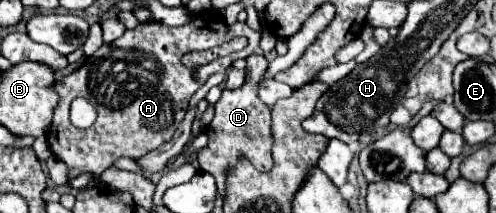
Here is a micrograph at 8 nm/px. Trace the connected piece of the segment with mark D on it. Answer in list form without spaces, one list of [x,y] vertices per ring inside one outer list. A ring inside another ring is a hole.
[[[250,54],[246,58],[246,80],[236,90],[224,89],[220,100],[214,104],[214,118],[206,128],[208,144],[198,152],[200,168],[216,178],[218,190],[224,196],[224,174],[236,164],[238,156],[246,156],[260,172],[272,168],[272,134],[270,134],[270,108],[258,100],[261,79],[268,68],[268,60],[262,54]]]

